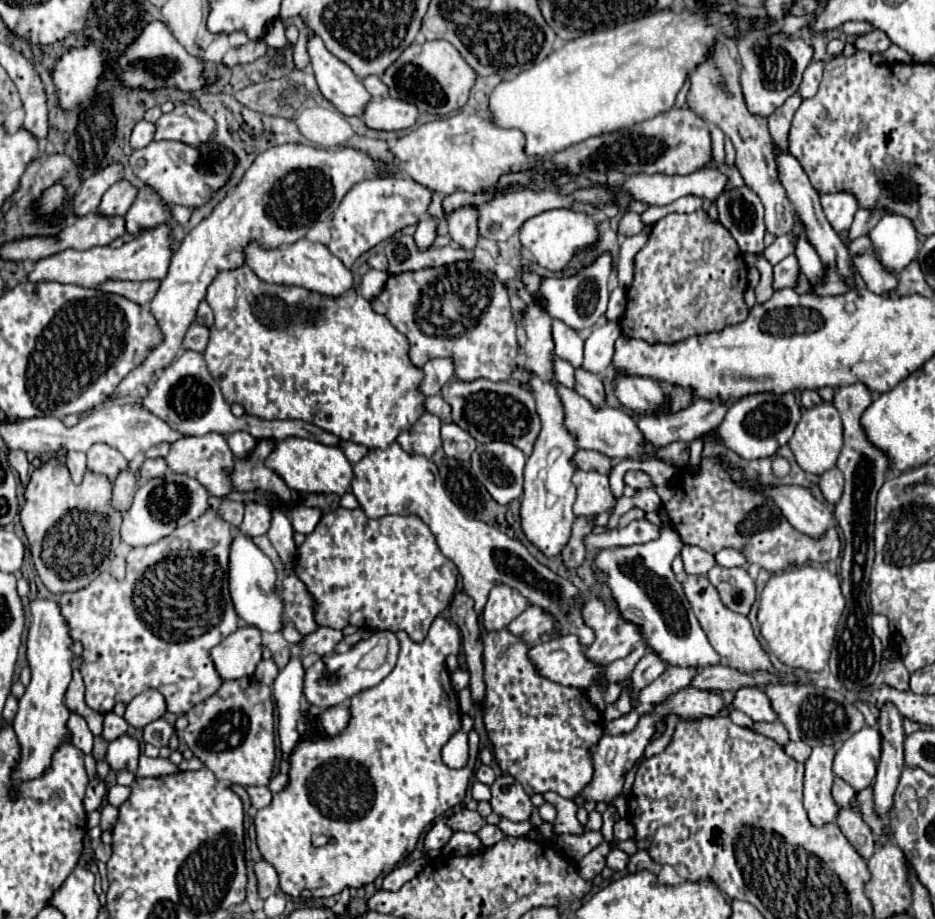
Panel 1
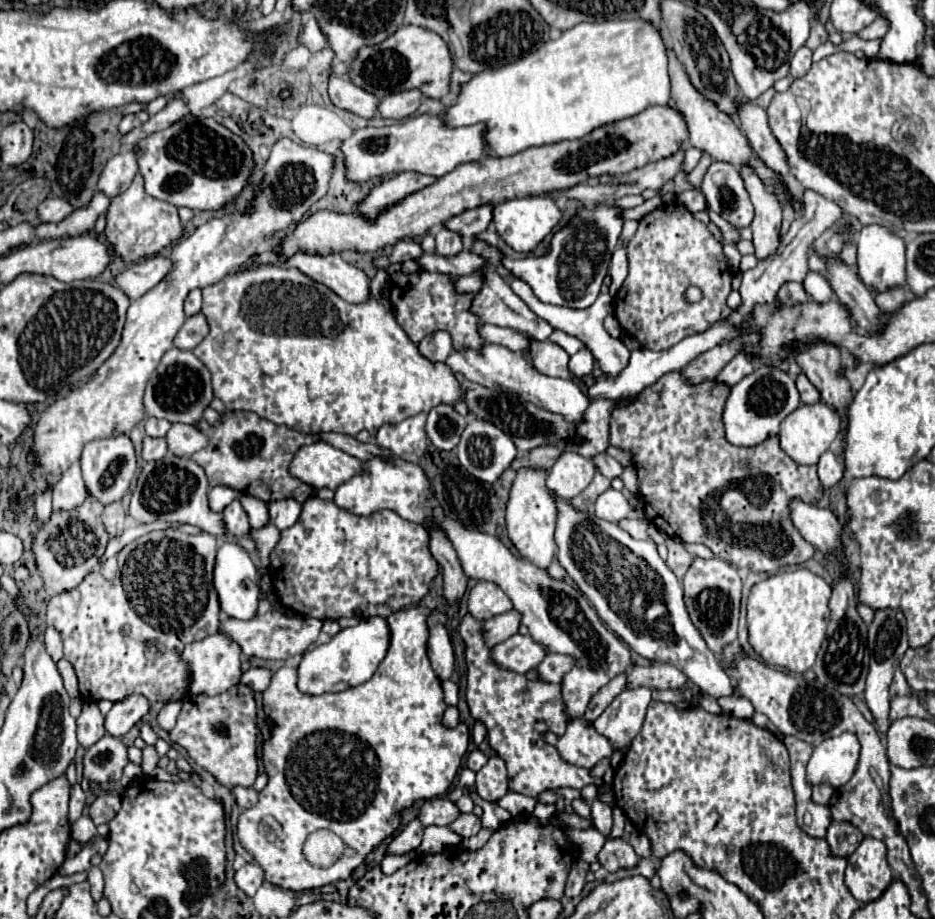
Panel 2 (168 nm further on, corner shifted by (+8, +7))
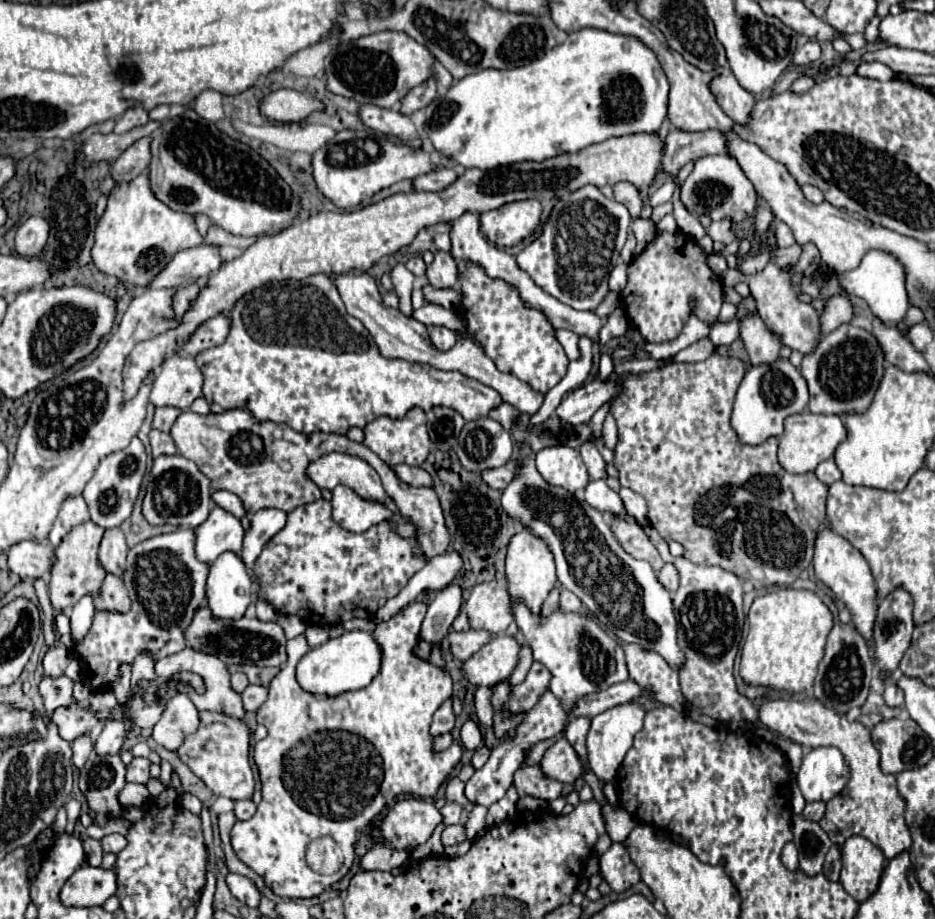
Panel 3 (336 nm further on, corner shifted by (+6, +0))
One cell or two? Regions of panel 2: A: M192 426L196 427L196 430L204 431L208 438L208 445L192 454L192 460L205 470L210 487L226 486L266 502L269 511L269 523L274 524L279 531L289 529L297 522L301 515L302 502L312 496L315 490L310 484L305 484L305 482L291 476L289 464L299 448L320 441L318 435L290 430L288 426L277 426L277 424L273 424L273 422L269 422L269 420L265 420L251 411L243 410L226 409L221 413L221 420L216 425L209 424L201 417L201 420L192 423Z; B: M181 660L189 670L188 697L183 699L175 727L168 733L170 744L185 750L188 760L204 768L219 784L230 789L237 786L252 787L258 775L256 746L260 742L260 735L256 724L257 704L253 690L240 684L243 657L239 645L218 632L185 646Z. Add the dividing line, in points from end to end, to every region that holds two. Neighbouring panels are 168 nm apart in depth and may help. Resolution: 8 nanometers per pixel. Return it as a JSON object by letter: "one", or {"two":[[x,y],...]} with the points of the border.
{"A":{"two":[[267,503],[284,497],[292,497],[301,503]]},"B":{"two":[[239,683],[220,693],[188,696]]}}

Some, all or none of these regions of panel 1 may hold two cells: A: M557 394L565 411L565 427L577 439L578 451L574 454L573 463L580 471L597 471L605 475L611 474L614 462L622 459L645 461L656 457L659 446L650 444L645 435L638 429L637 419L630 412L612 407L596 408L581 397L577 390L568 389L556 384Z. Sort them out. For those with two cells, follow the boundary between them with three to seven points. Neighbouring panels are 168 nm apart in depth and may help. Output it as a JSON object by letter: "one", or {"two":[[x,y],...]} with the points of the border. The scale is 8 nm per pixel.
{"A":{"two":[[578,449],[587,448],[602,452],[614,461]]}}

